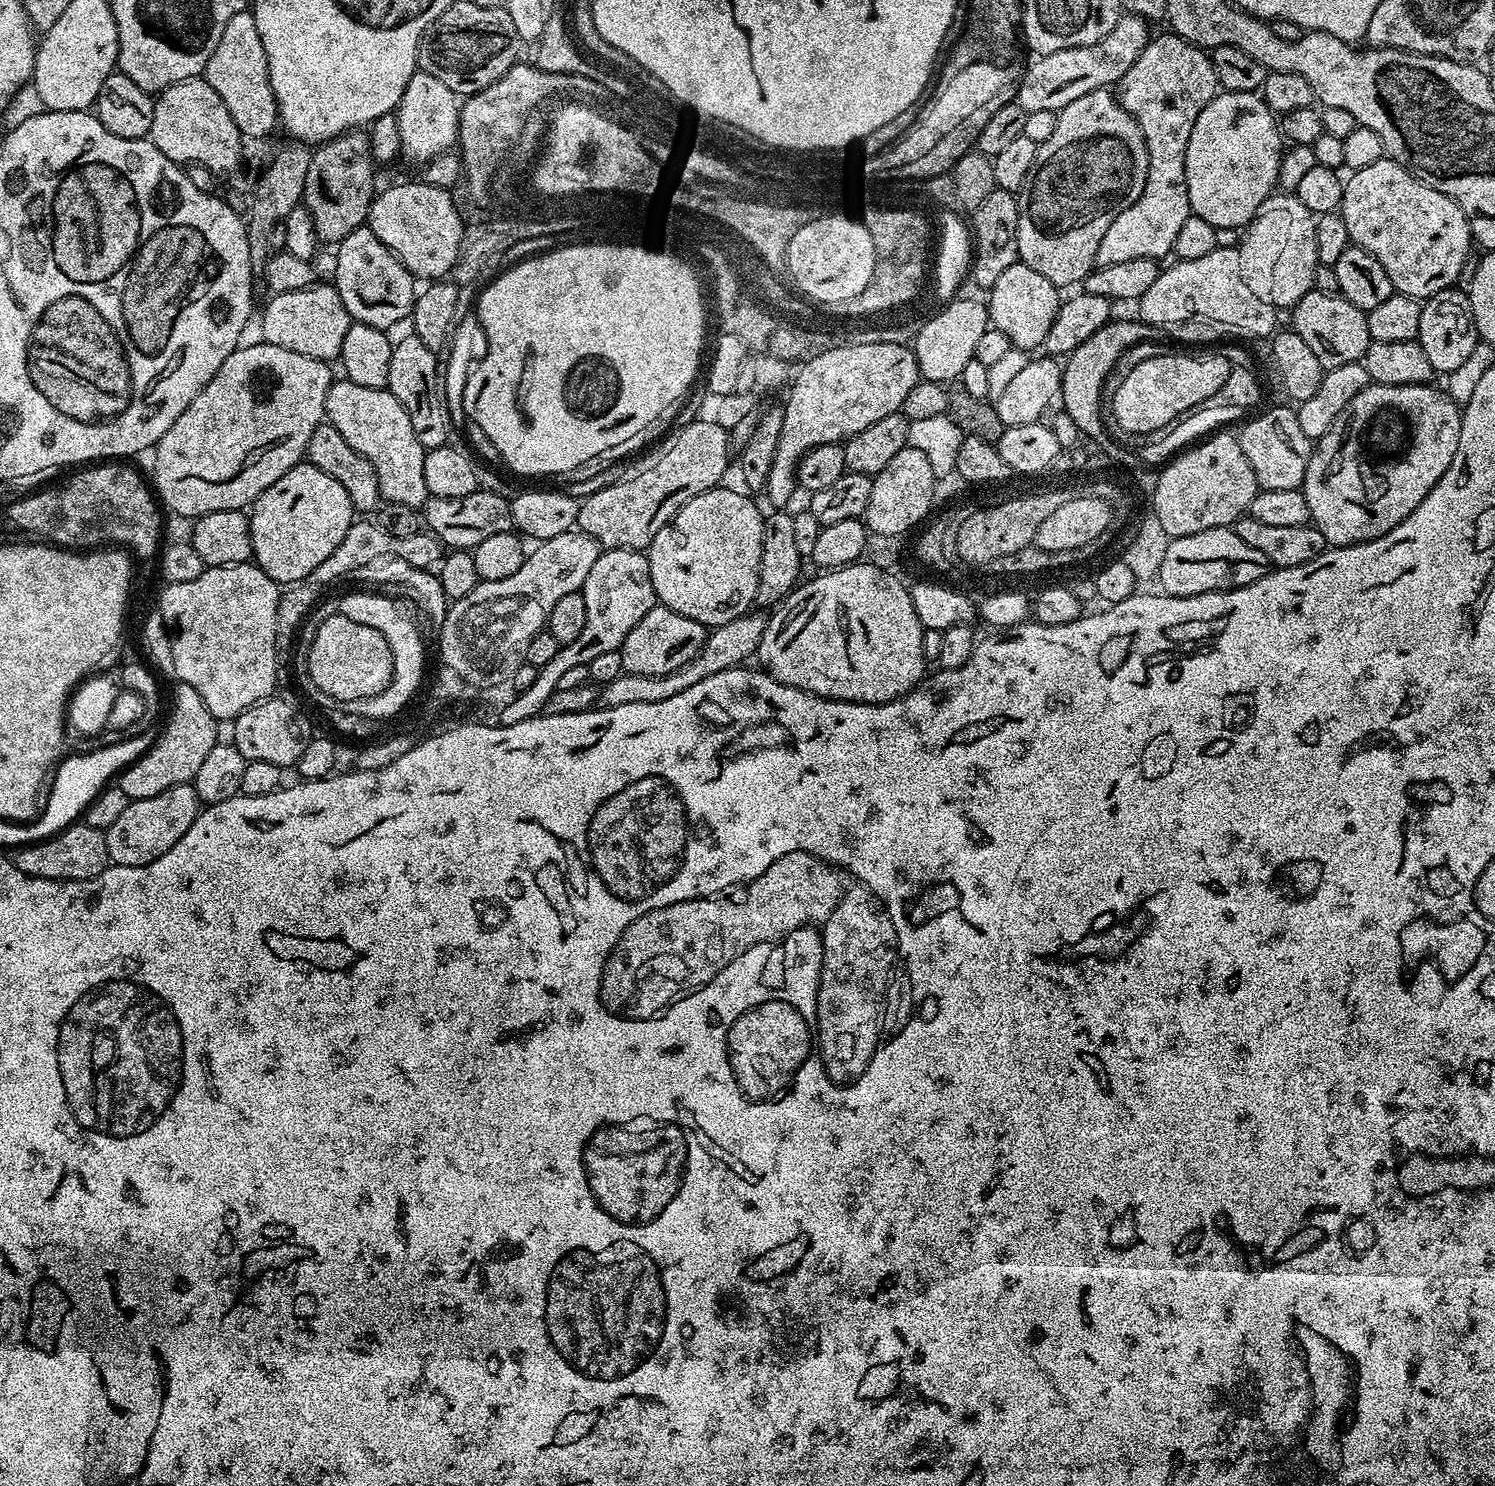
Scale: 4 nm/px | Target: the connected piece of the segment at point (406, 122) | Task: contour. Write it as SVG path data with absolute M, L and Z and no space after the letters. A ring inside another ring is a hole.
M417 70L410 78L394 113L398 122L401 153L412 160L427 162L449 151L460 135L461 103L461 97L457 96L454 90L450 90L446 82L438 82L434 74Z

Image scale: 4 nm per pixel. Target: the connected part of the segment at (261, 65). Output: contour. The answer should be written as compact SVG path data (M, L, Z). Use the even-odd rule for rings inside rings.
M245 10L234 14L230 22L226 22L226 30L222 30L222 38L218 38L218 46L214 46L214 54L210 54L210 62L206 62L202 78L214 86L218 98L230 110L230 118L234 118L234 126L238 126L241 137L260 140L278 128L278 113L274 90L270 86L270 66L266 62L266 50L262 50L262 37L258 35L258 22L254 22L251 11Z

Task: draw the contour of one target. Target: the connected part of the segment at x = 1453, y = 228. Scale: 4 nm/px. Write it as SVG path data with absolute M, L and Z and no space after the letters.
M1391 158L1357 168L1349 176L1352 177L1344 180L1344 193L1338 209L1346 222L1348 239L1355 247L1374 254L1374 258L1382 262L1382 270L1390 274L1393 289L1401 296L1412 296L1423 302L1429 296L1453 287L1464 272L1468 251L1474 248L1468 219L1456 201L1426 186L1417 176L1410 174L1410 170Z

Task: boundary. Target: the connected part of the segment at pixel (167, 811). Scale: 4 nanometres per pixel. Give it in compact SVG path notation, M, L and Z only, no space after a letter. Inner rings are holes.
M192 784L174 786L170 790L162 790L162 794L154 794L154 798L129 802L124 813L114 822L114 826L104 832L109 861L118 866L146 866L154 862L154 858L162 858L162 854L166 854L166 850L170 850L170 846L174 846L174 842L178 842L178 838L182 838L186 830L190 830L201 810L202 801L197 798L196 789Z

